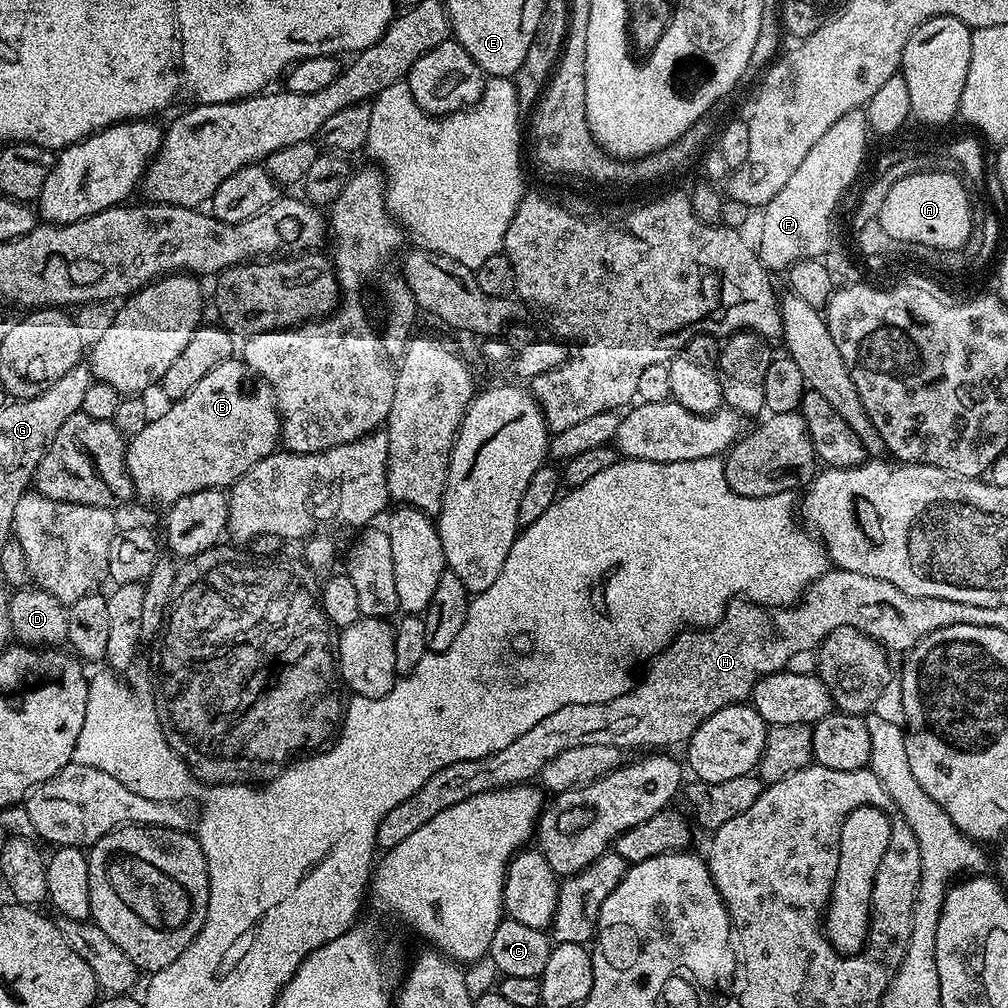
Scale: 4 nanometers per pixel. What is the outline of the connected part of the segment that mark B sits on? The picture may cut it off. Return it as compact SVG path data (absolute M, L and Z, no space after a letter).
M236 358L214 366L214 370L210 370L210 374L206 374L206 378L202 378L202 382L198 382L198 386L194 386L194 390L190 390L190 394L186 394L184 400L169 403L167 405L169 408L166 409L161 416L153 415L151 419L149 419L148 424L142 426L140 433L131 436L126 444L124 461L128 467L128 475L132 478L132 487L137 497L141 496L148 504L171 506L178 498L182 498L186 494L194 494L198 490L206 490L207 488L224 490L235 484L239 476L246 474L246 470L250 470L250 466L262 462L262 458L266 458L271 452L277 451L278 445L281 443L281 438L280 413L276 411L276 397L264 386L260 386L257 392L247 392L247 390L240 385L244 380L244 372L246 373L245 365Z

